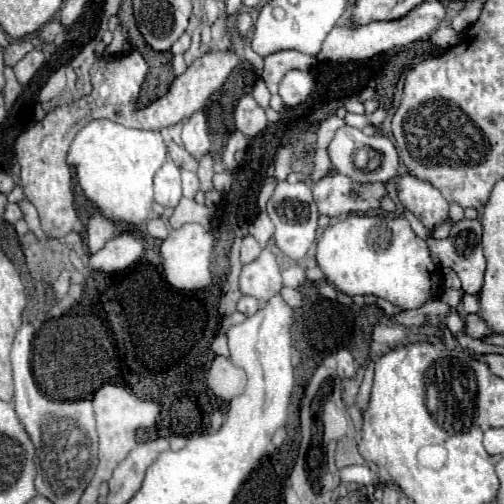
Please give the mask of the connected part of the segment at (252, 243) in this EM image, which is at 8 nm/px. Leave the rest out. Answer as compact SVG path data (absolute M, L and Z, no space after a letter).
M246 236L246 238L244 238L244 242L242 242L242 250L240 250L242 262L244 262L244 264L248 264L248 262L256 260L260 252L262 252L262 246L256 242L256 238Z

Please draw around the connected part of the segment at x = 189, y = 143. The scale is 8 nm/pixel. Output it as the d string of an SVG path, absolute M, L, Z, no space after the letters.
M196 112L182 130L182 144L188 150L190 156L200 160L204 154L210 152L210 140L208 140L208 126L206 116L202 112Z

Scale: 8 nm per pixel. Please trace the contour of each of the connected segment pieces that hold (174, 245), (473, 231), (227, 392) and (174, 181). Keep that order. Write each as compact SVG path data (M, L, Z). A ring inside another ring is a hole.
M186 224L184 228L172 230L168 234L168 238L162 242L160 252L162 252L162 266L164 266L164 274L166 280L180 290L198 290L210 284L210 254L212 254L212 246L214 246L214 236L210 226L200 226L200 224Z
M464 218L464 220L460 220L452 226L450 236L446 240L428 238L426 244L430 248L432 260L438 266L452 268L458 274L458 278L462 282L462 292L478 298L482 284L484 284L484 272L486 272L486 260L484 260L484 254L482 254L482 224L480 224L480 220L466 220Z
M216 356L208 372L208 388L222 400L232 400L246 386L246 372L232 364L226 356Z
M168 160L154 178L154 200L162 206L176 208L180 198L182 198L180 168L172 160Z

